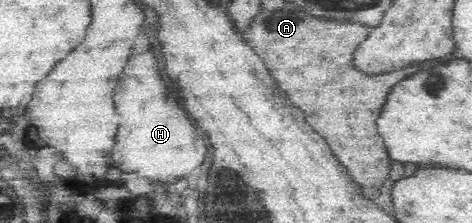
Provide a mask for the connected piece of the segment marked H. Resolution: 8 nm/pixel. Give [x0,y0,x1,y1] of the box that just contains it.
[114,52,206,186]

